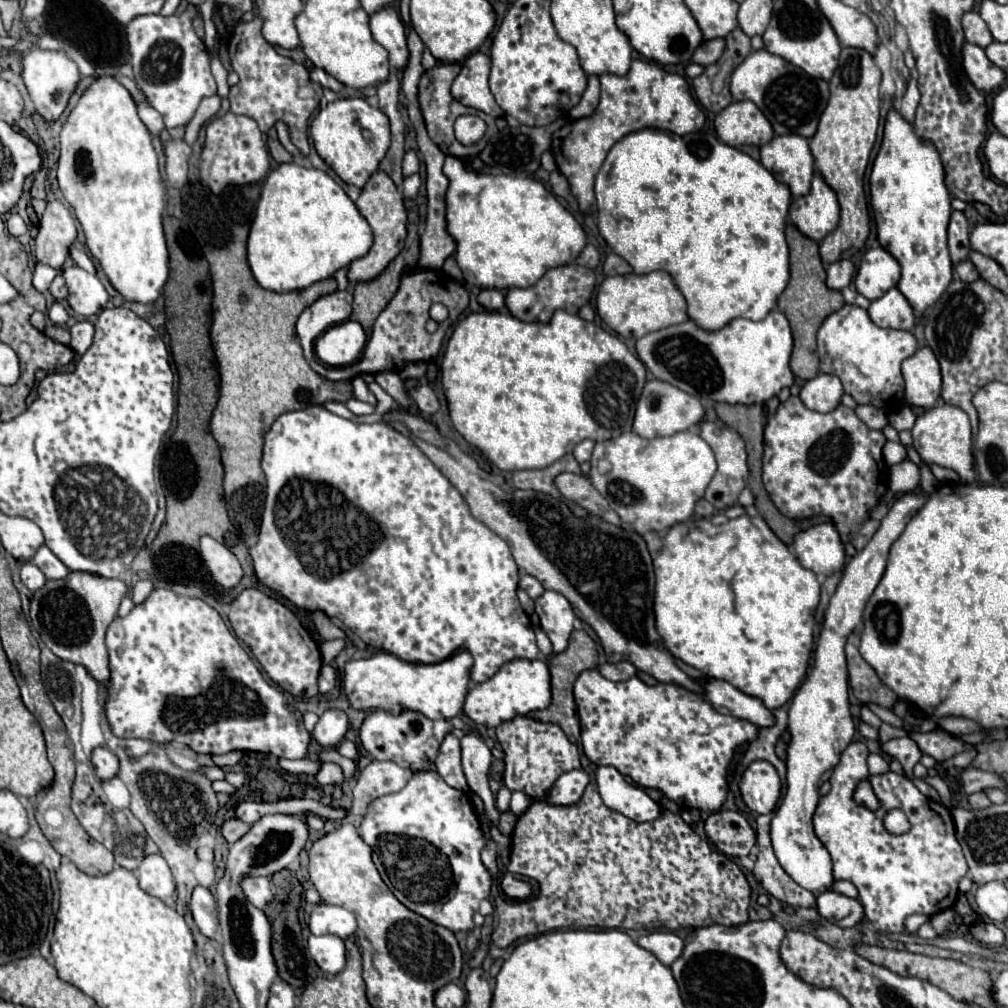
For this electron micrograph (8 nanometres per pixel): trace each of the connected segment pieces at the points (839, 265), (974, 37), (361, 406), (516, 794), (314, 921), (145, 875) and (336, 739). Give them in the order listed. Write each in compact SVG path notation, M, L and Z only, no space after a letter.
M837 261L829 265L827 267L827 287L835 291L845 289L851 283L853 273L855 273L855 267L851 261Z
M969 11L963 15L963 31L965 31L965 39L973 45L979 45L979 47L987 47L993 37L991 37L991 31L987 27L987 23L981 19L979 13L975 11Z
M351 397L347 403L345 403L355 415L371 415L373 411L375 411L375 407L373 405L369 405L369 403L363 403L363 401L359 401L359 399L355 399L355 397Z
M513 791L513 797L511 797L511 811L515 813L515 815L521 815L527 807L529 807L529 797L525 795L525 793L521 793L521 791Z
M319 903L313 907L309 917L309 929L313 935L337 935L341 939L347 939L355 933L357 921L355 915L339 905L327 905Z
M147 855L137 869L137 879L145 893L159 899L167 899L175 891L173 875L169 871L167 861L161 855Z
M327 709L315 729L313 729L313 739L321 745L321 747L335 747L335 743L341 743L345 733L349 727L349 719L345 715L345 711L341 709Z

